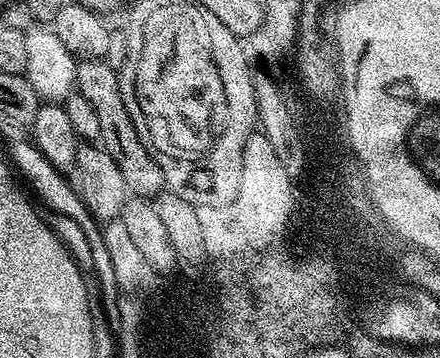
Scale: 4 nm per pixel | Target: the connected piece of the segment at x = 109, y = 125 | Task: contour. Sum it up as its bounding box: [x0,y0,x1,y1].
[75,59,165,198]

